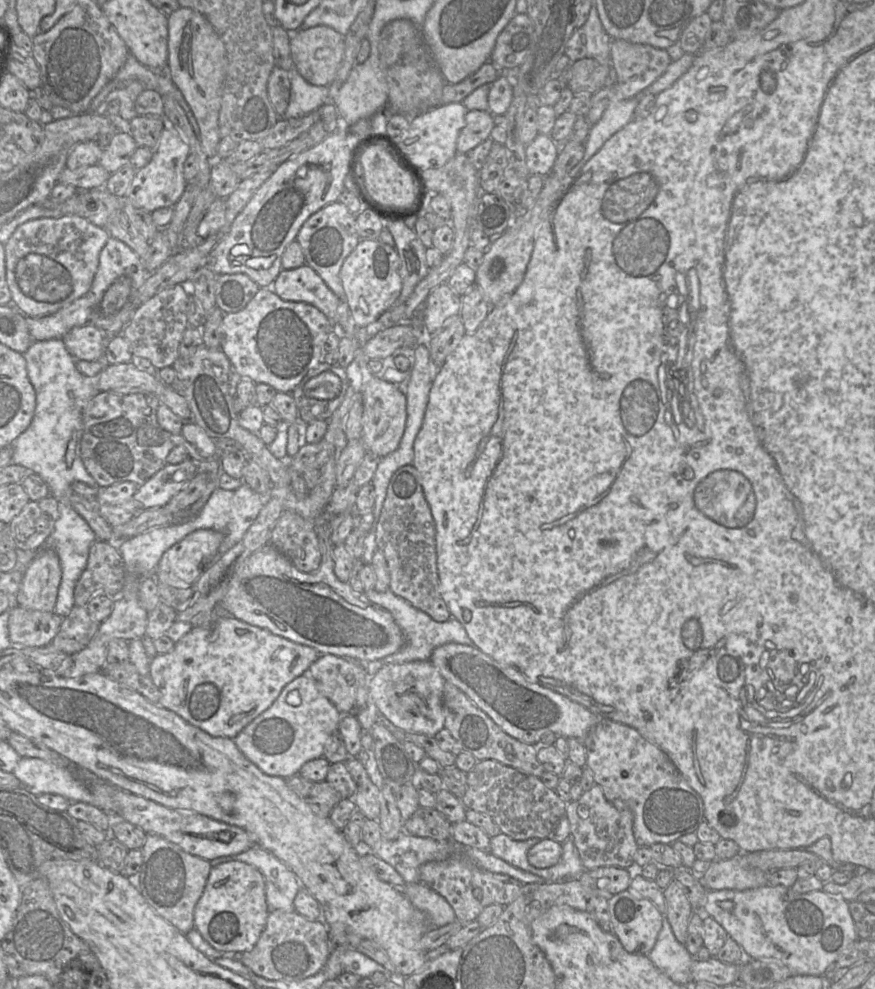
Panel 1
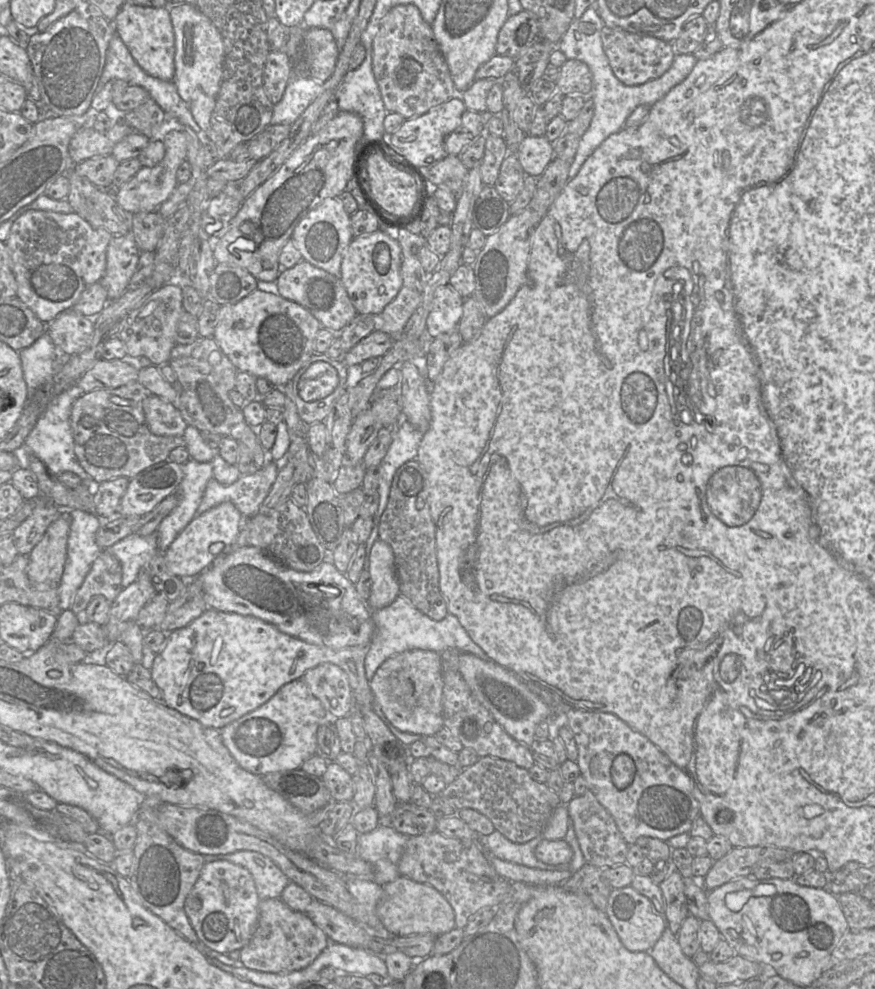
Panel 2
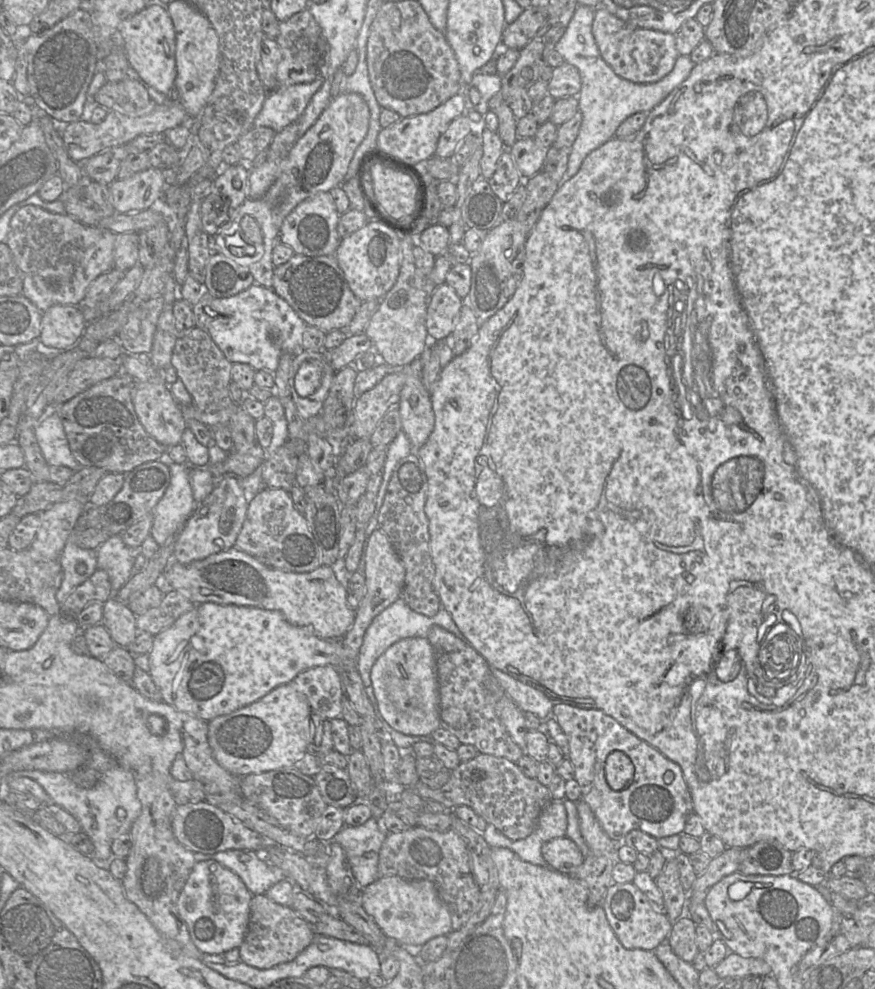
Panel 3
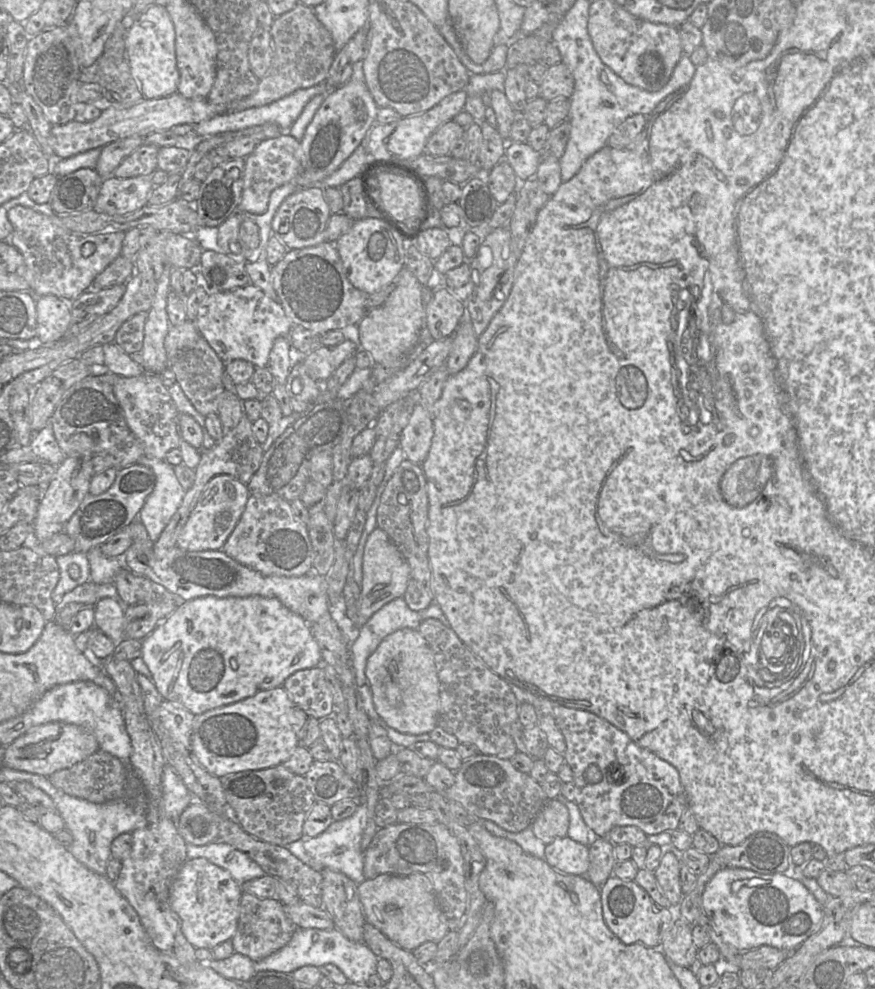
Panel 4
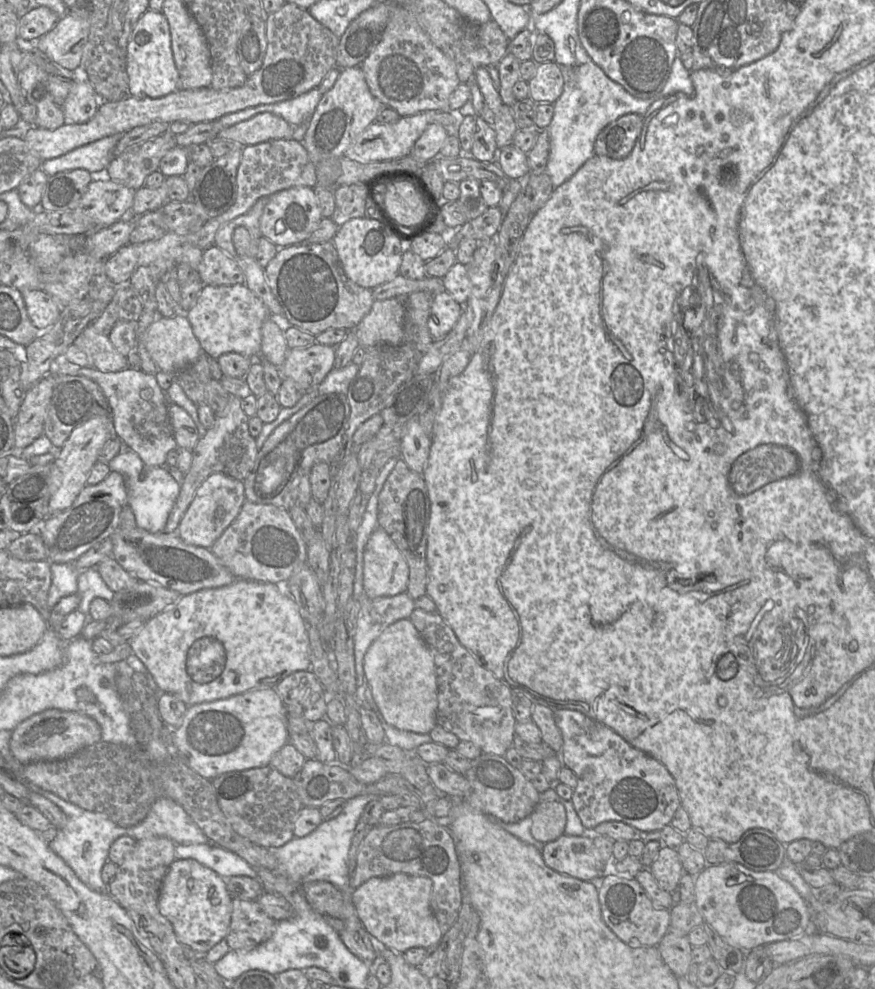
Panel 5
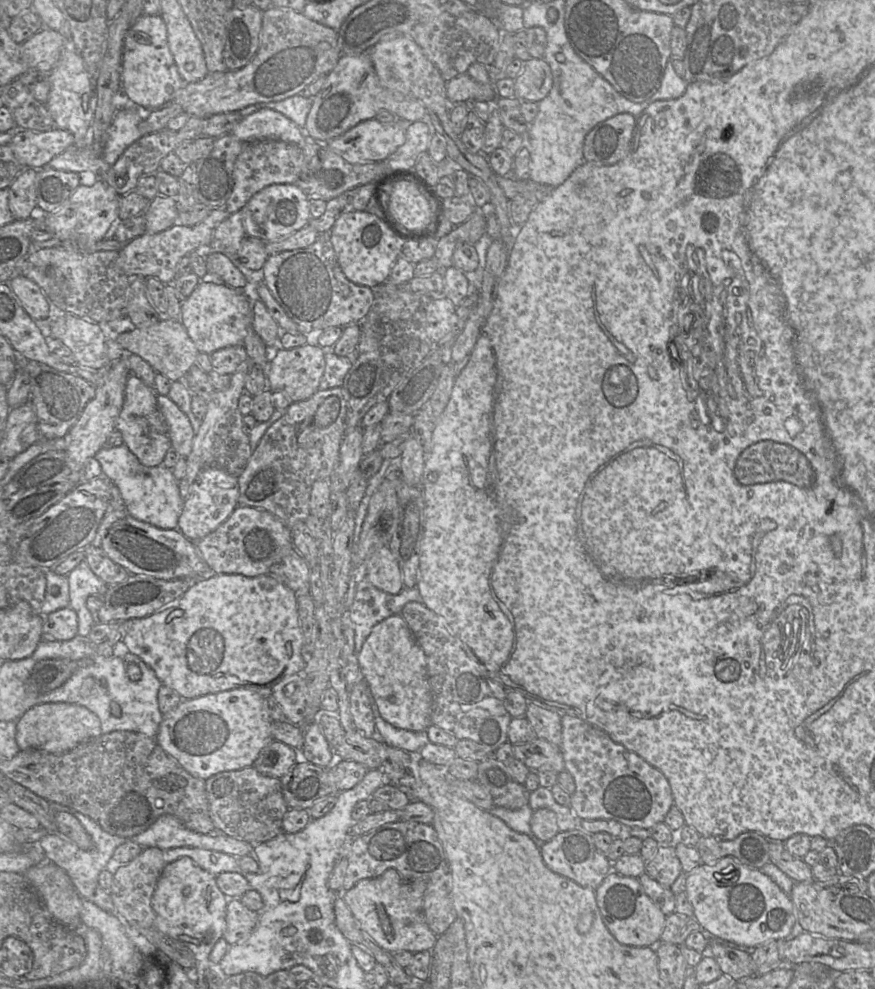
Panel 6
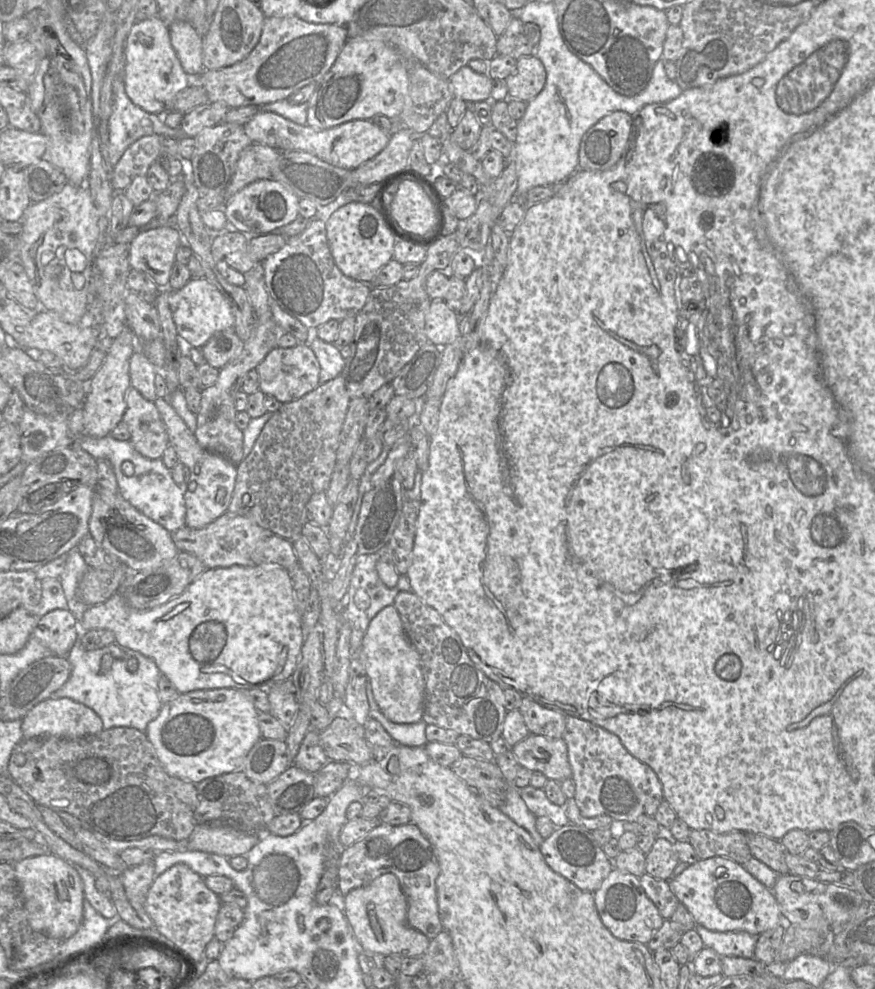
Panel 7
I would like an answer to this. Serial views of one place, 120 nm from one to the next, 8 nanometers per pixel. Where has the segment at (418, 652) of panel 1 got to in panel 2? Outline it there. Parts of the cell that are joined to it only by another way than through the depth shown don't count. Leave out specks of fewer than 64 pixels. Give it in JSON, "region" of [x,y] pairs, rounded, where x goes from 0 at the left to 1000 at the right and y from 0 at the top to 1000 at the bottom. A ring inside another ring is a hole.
{"region":[[[458,601],[445,613],[426,618],[426,628],[429,637],[416,669],[422,692],[440,667],[451,661],[471,656],[493,657],[501,660],[509,657],[523,657],[542,661],[552,667],[561,667],[538,646],[520,622],[512,620],[506,627],[497,628],[478,617],[469,607]]]}

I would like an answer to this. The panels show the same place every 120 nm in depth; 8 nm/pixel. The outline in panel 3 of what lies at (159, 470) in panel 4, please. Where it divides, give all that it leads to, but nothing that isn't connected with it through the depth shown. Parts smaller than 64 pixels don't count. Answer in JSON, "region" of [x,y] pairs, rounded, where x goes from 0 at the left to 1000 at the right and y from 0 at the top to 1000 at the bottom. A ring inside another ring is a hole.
{"region":[[[199,467],[190,469],[194,475],[194,489],[174,517],[175,531],[171,539],[182,552],[185,552],[193,543],[205,540],[224,514],[216,484],[216,469],[202,469]]]}

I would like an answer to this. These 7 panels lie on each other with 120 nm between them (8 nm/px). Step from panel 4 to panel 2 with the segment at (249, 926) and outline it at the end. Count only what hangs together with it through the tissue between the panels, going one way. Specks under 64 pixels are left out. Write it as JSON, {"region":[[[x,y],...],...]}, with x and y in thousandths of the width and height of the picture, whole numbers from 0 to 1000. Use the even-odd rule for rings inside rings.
{"region":[[[320,908],[298,910],[294,938],[281,957],[274,961],[274,972],[279,978],[305,984],[330,984],[353,977],[377,954],[374,945],[351,926],[350,923],[336,921]]]}

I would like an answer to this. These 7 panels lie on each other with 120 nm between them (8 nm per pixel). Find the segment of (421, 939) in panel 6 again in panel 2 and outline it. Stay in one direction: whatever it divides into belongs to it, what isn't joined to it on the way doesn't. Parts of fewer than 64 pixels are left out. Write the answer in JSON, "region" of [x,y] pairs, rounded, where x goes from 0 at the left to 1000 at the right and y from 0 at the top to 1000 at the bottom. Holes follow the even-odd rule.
{"region":[[[463,886],[438,895],[438,907],[430,923],[439,938],[449,946],[494,944],[501,947],[521,937],[519,920],[510,908],[493,895]]]}

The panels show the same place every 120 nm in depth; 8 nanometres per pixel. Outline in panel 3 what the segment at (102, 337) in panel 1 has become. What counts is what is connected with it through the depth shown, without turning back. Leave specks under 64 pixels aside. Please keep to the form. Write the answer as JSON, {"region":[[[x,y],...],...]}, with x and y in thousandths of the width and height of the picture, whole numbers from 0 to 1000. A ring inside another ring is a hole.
{"region":[[[63,307],[48,315],[45,344],[54,352],[78,354],[88,349],[98,330],[91,309]]]}

